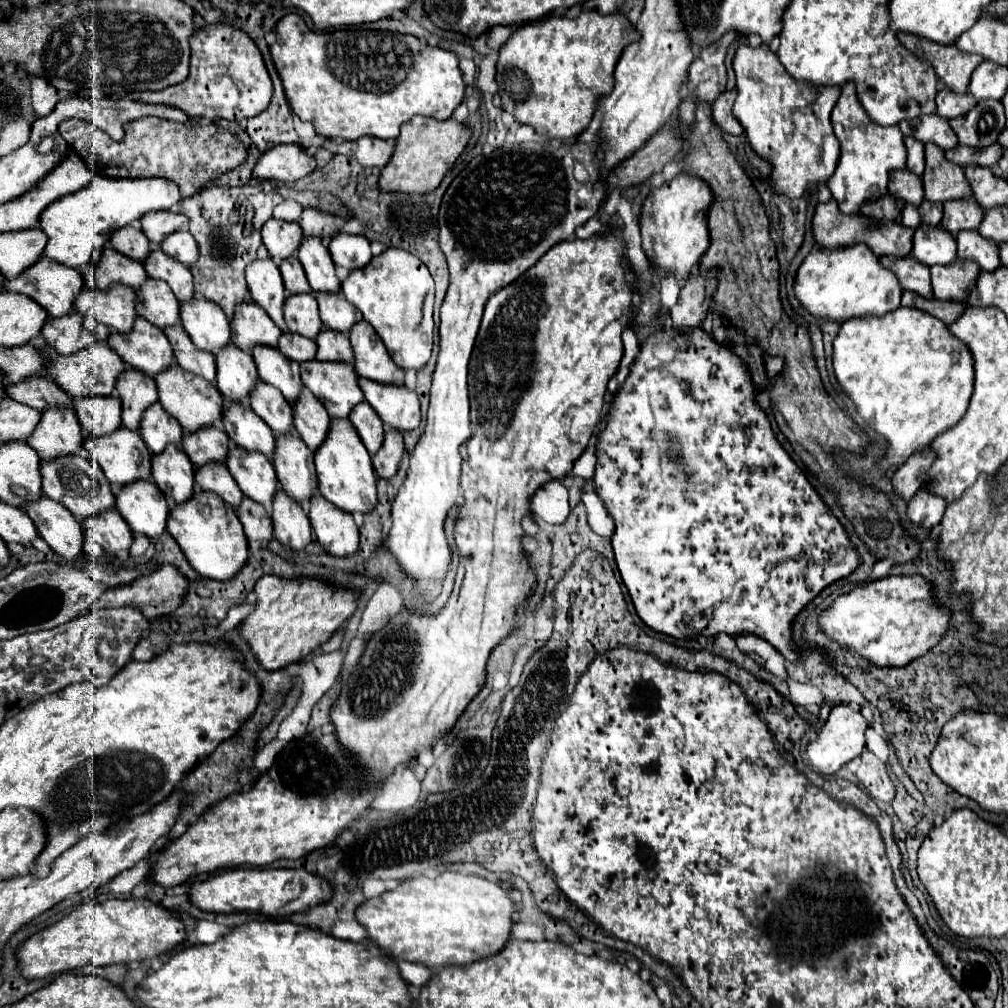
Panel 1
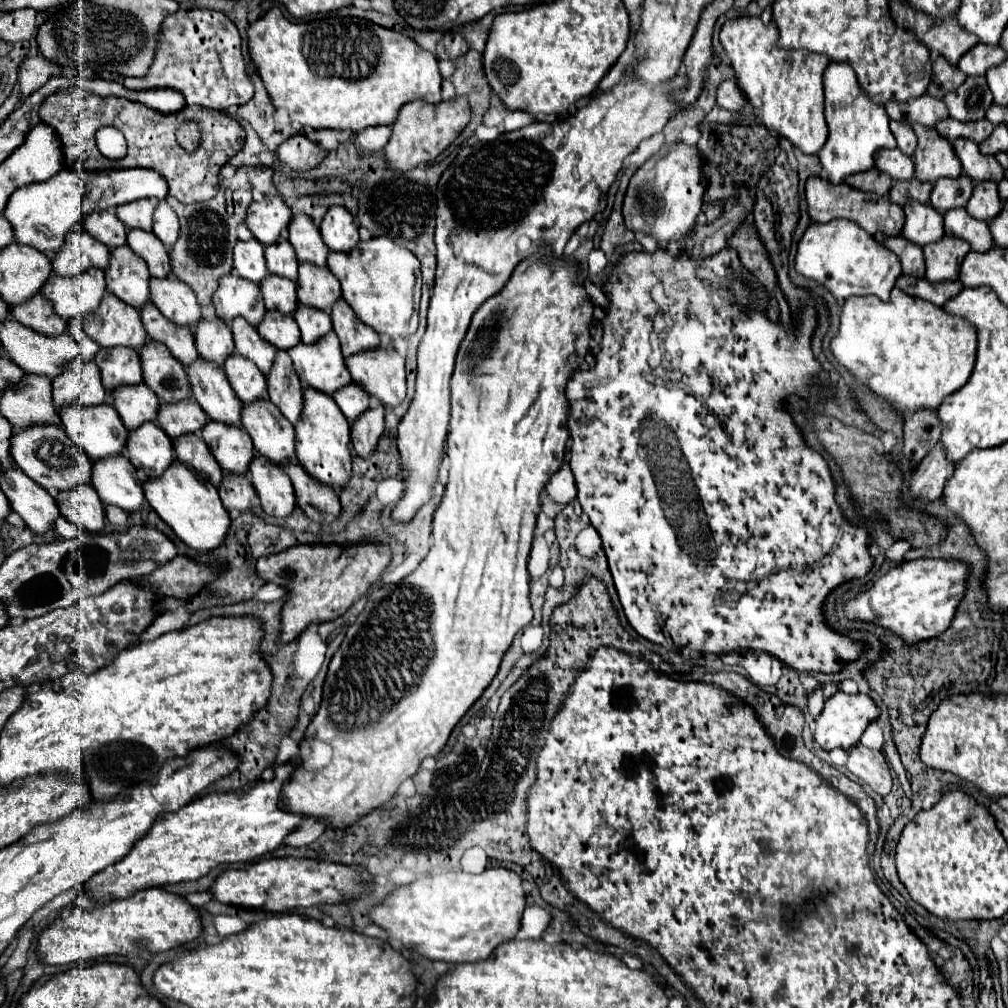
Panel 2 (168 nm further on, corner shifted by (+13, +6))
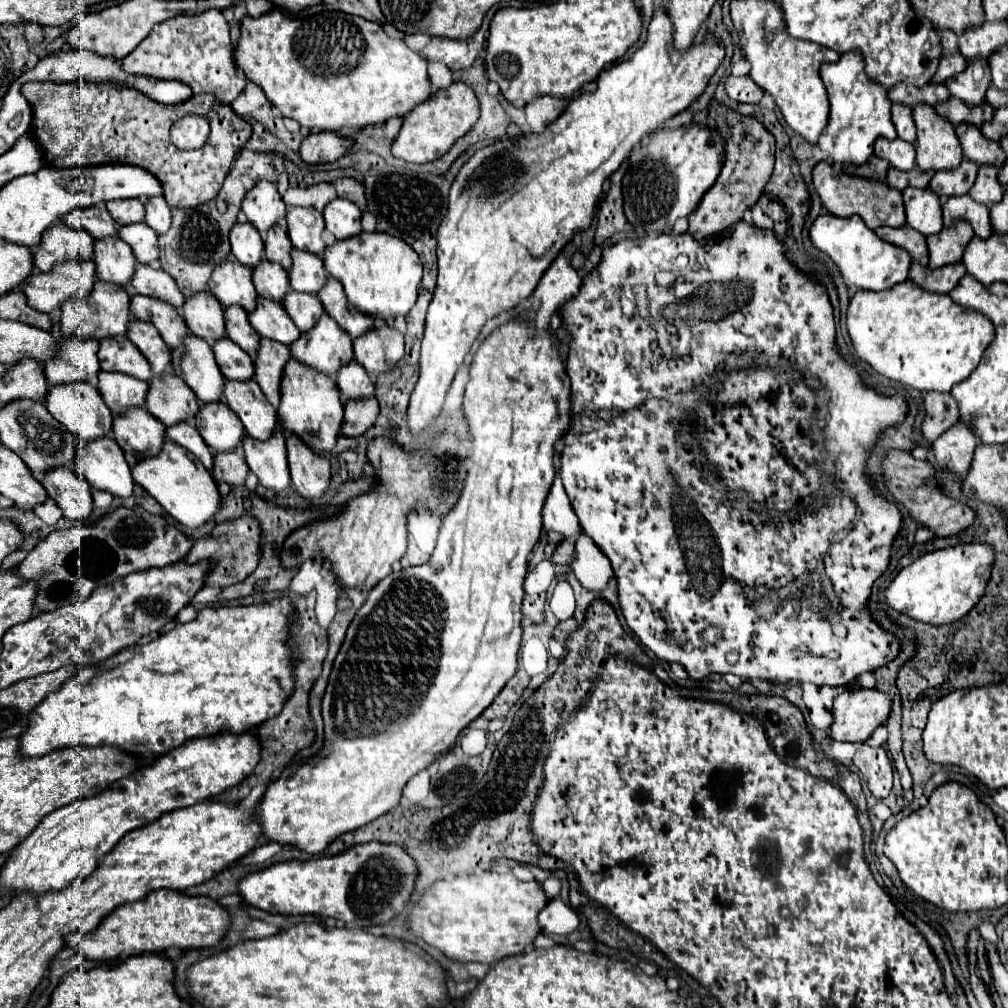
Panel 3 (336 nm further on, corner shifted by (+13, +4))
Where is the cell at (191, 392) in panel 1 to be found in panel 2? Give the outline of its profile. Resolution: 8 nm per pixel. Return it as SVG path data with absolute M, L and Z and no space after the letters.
M148 339L146 347L142 347L142 371L144 383L158 395L162 403L176 403L190 397L190 383L186 371L178 359L162 347L162 343L154 343Z

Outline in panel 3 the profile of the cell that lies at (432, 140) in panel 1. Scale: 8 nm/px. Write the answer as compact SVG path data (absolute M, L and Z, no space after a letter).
M452 83L448 89L442 89L430 97L430 101L424 101L422 105L416 105L402 121L402 129L398 137L392 143L392 155L406 163L430 163L434 159L440 159L462 135L466 135L472 125L478 121L478 99L474 91L464 83Z

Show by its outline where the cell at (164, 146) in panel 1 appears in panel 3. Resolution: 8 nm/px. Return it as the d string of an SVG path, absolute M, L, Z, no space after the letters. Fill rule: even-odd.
M86 81L74 83L24 83L22 95L30 101L34 119L32 119L32 133L40 147L44 149L44 159L48 165L66 169L66 167L92 167L92 165L108 165L108 163L126 163L138 165L156 175L164 189L164 199L170 207L194 207L206 203L218 195L222 183L236 159L238 151L246 145L252 135L252 127L248 121L238 117L230 105L218 105L214 97L192 97L184 105L158 105L150 101L146 95L138 93L130 87L120 85L94 85ZM184 115L204 115L210 119L210 139L202 149L196 151L180 151L170 141L170 127L176 119Z

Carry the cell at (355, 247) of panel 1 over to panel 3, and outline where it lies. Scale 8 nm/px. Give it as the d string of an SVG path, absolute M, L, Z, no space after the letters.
M334 199L324 209L324 221L326 229L338 239L350 239L362 231L360 227L360 209L346 199Z

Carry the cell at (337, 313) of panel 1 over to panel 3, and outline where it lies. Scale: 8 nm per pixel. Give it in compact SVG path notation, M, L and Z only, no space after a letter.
M292 249L292 269L290 269L290 285L294 291L316 295L328 281L328 271L324 269L324 263L320 257L314 257L312 253L298 253L298 249Z

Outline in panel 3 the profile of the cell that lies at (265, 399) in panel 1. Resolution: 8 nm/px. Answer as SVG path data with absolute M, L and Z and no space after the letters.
M228 337L214 345L214 355L222 375L230 381L248 381L254 377L254 361Z

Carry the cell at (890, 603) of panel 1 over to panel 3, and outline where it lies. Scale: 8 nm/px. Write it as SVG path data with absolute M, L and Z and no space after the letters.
M982 543L956 545L920 555L912 565L904 567L886 589L886 605L916 621L928 625L946 625L964 617L982 597L982 589L990 579L994 553Z

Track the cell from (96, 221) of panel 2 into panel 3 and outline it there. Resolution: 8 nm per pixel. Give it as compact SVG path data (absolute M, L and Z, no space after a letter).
M94 205L94 209L76 209L64 217L64 223L76 229L84 229L94 239L112 237L118 233L114 219L110 217L106 205Z

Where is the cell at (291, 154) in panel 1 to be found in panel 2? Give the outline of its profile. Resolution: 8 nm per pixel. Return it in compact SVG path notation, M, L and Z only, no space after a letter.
M294 135L278 147L278 157L296 171L312 169L326 157L326 149L310 141L306 135Z

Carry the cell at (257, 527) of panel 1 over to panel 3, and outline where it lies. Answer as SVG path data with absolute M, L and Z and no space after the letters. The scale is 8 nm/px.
M238 451L238 453L216 453L212 477L216 483L228 483L230 487L244 485L246 477L248 477L248 469L246 469L246 461L242 457L242 451Z

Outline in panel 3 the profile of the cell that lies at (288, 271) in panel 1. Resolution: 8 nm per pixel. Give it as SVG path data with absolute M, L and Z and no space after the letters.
M274 225L274 229L270 229L270 233L266 237L266 249L264 249L266 261L280 263L286 271L290 271L290 267L292 267L290 251L292 251L292 245L290 245L288 233L284 229L280 229L278 225Z

